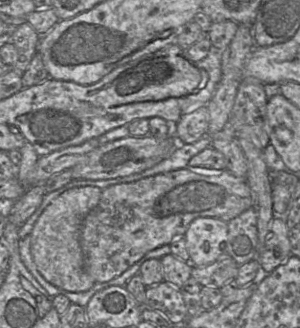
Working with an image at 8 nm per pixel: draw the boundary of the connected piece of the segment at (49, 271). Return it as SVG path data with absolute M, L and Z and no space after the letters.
M94 186L69 189L54 199L34 224L30 234L33 260L40 274L60 289L85 292L95 285L84 268L80 230L85 217L97 206L101 193L102 189Z

